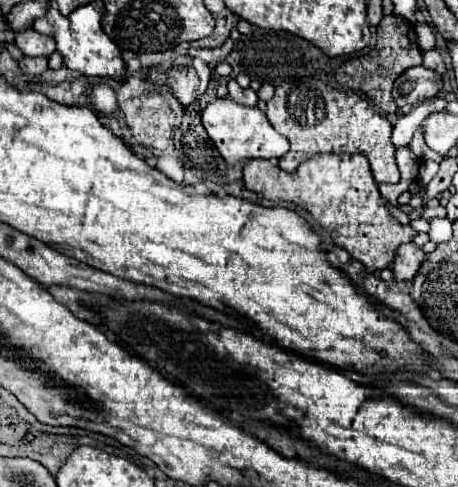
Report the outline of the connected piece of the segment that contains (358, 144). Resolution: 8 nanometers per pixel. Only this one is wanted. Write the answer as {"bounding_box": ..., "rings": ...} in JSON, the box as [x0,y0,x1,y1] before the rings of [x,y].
{"bounding_box":[266,80,400,184],"rings":[[[302,80],[282,82],[272,100],[268,100],[266,116],[270,124],[290,140],[290,152],[280,158],[280,168],[294,172],[314,154],[364,154],[370,160],[376,182],[396,184],[400,172],[394,160],[394,144],[390,140],[392,124],[354,92],[340,92],[324,82],[306,84]]]}

